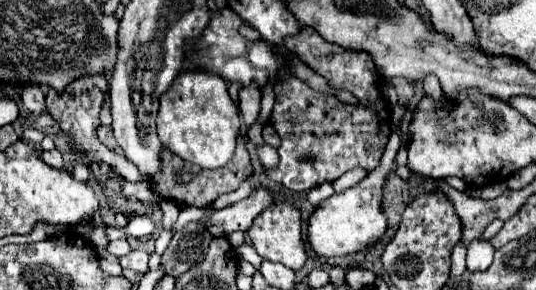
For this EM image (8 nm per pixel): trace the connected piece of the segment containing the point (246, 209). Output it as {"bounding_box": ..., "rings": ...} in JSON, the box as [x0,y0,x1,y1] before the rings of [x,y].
{"bounding_box":[203,189,271,237],"rings":[[[257,189],[247,199],[215,211],[203,225],[215,237],[227,237],[233,231],[247,231],[253,219],[271,205],[271,195],[267,189]]]}

